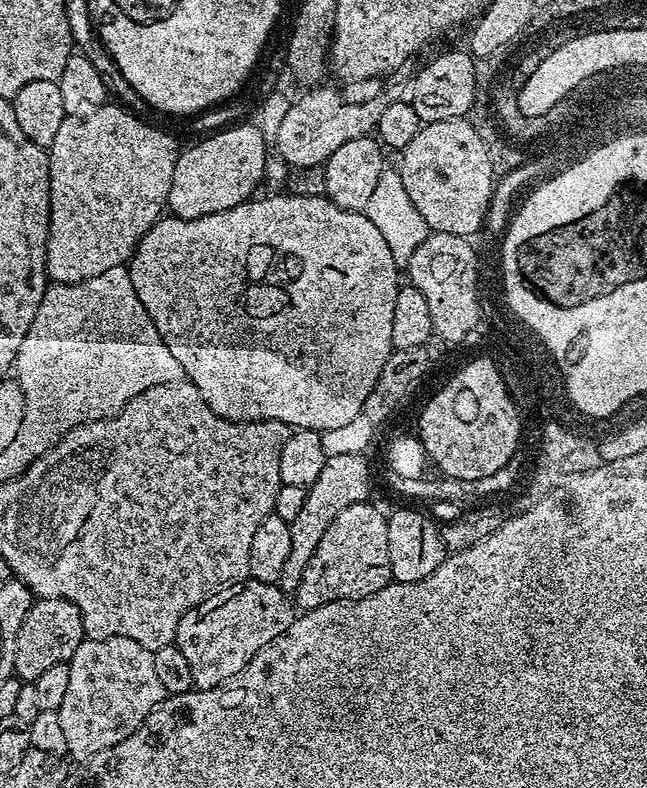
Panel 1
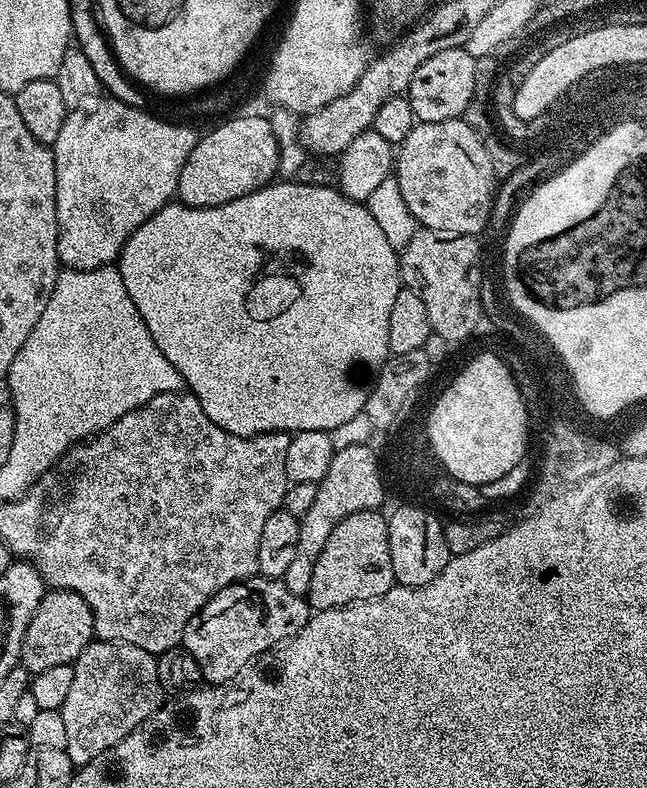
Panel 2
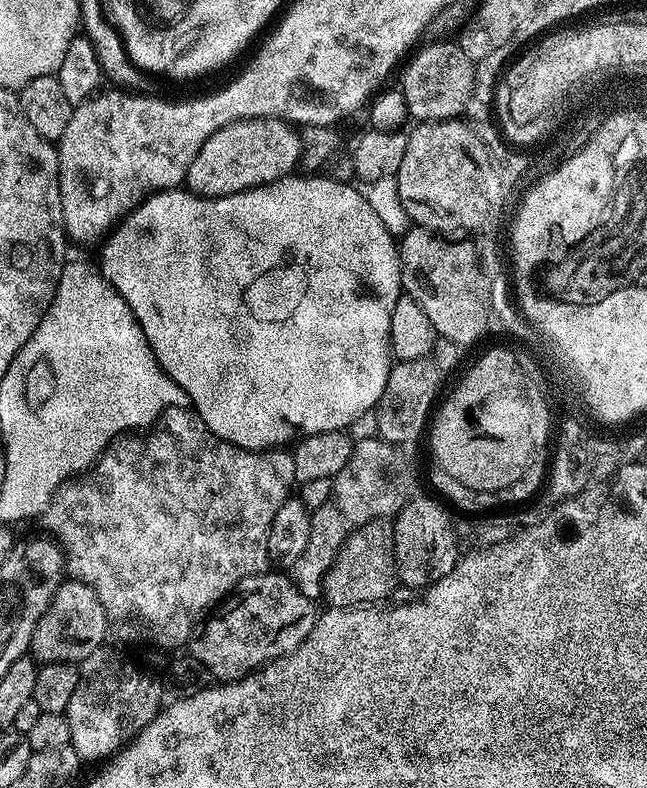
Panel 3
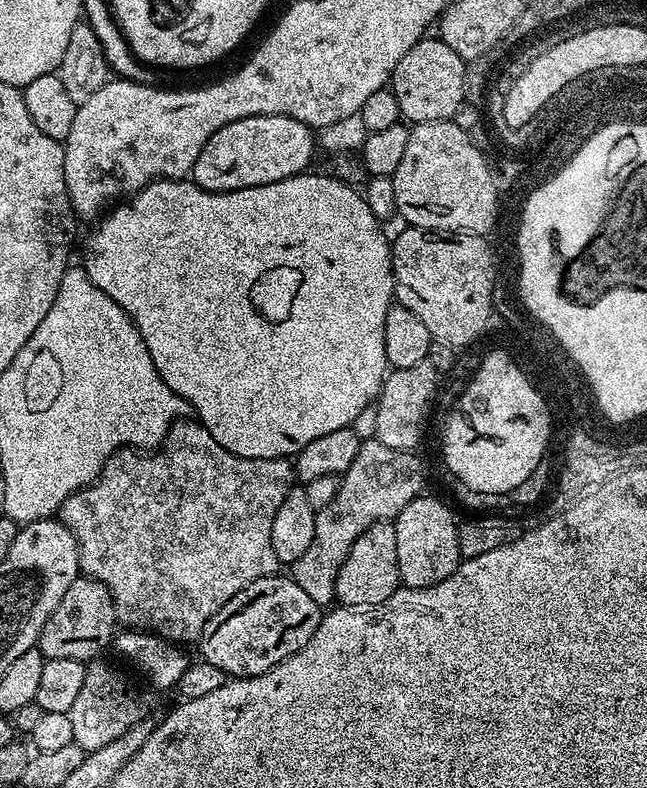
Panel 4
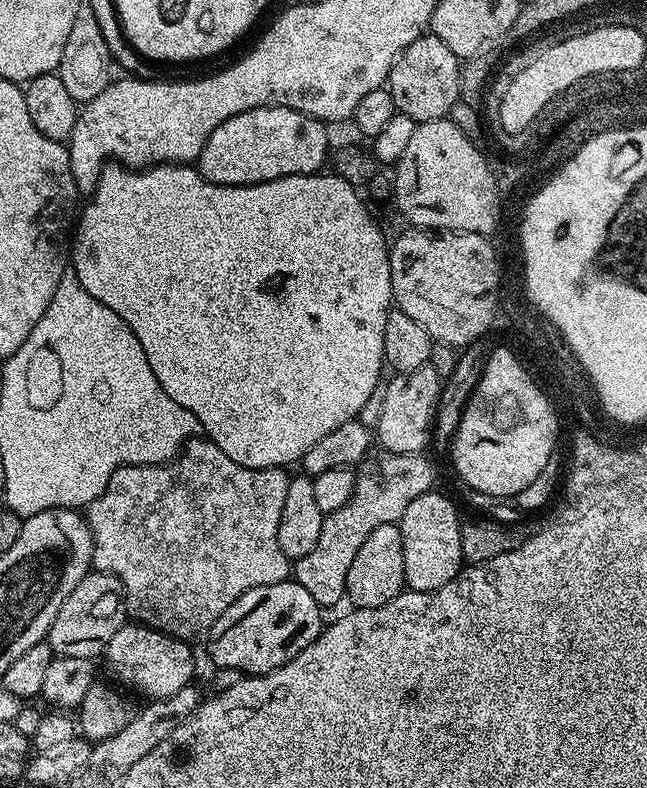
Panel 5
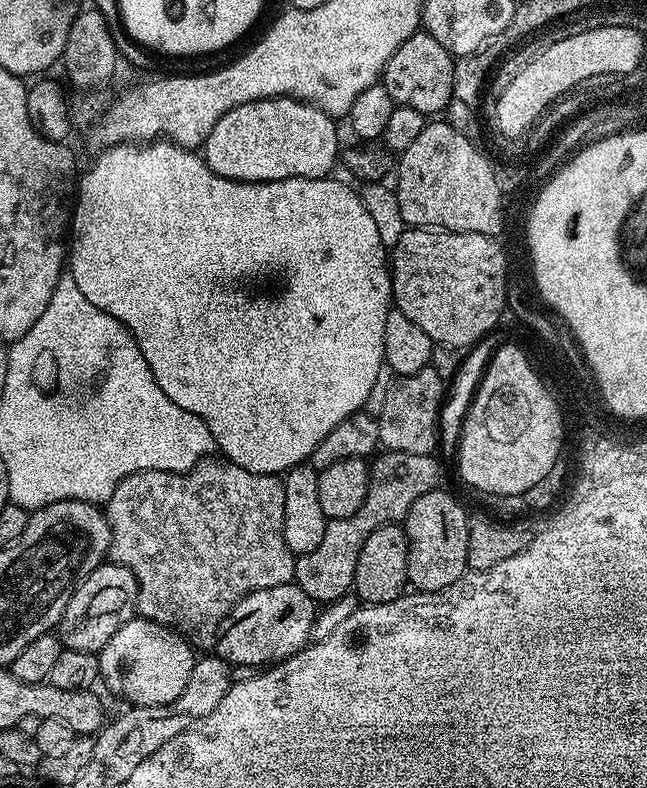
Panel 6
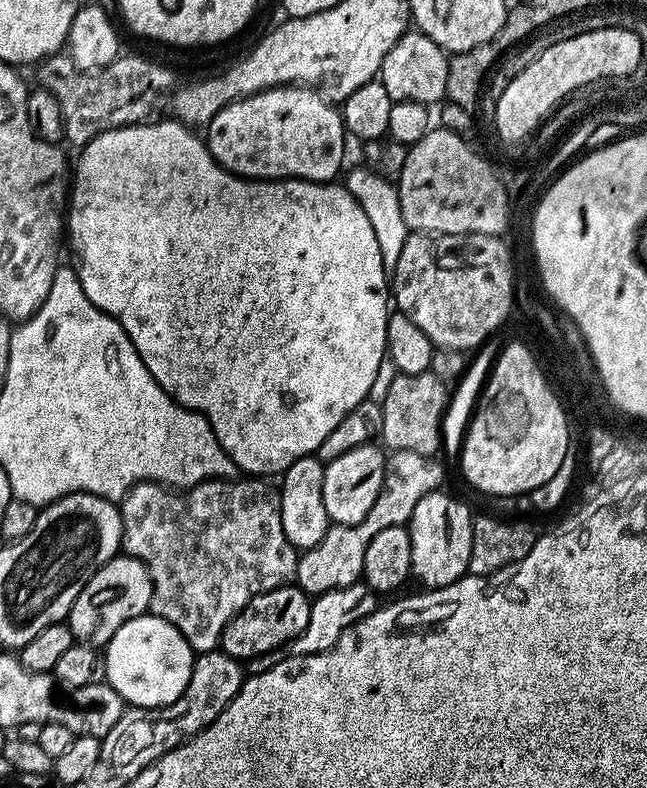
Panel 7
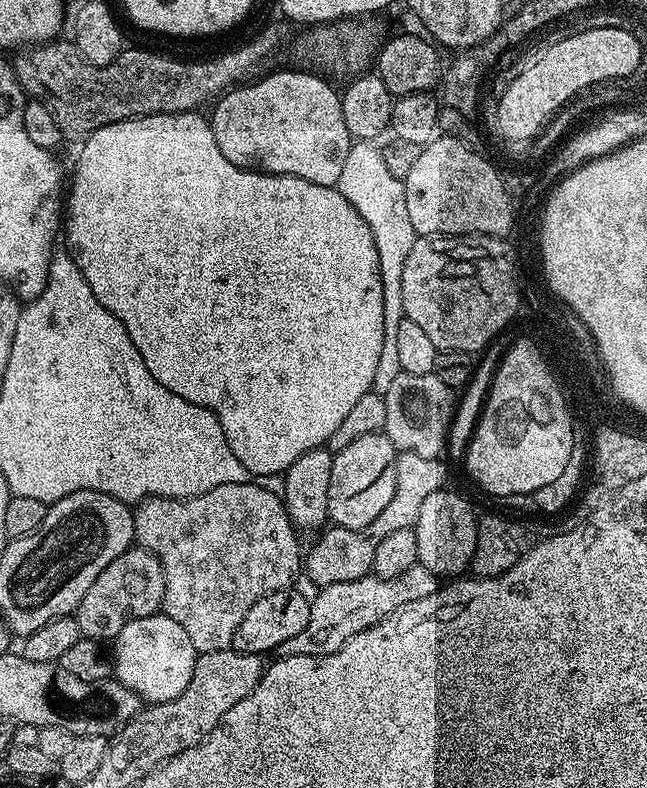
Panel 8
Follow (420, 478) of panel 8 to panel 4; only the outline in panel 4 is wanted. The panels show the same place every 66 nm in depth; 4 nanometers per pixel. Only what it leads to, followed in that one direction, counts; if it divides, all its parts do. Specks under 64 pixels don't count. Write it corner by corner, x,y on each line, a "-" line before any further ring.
375,438
363,441
358,450
358,458
354,458
354,462
350,462
348,469
339,477
334,498
326,506
316,510
314,542
310,542
306,554
302,554
302,558
298,558
298,562
294,562
290,566
292,580
298,582
298,586
302,586
302,590
308,597
314,598
316,604
328,606
336,600
338,570
342,570
342,562
346,562
346,554
350,554
350,546
354,546
354,542
358,542
360,535
374,522
379,520
395,521
399,512
415,496
419,496
425,491
424,468
420,465
416,454
412,450
391,448

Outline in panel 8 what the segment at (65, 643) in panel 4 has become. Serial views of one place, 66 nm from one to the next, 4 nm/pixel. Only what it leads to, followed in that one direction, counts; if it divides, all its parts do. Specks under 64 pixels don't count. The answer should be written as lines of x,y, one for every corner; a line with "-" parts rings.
133,546
127,548
98,578
94,578
94,586
86,590
82,602
74,613
81,637
101,642
112,642
122,626
131,620
157,615
164,602
164,575
162,566
153,552
145,548

